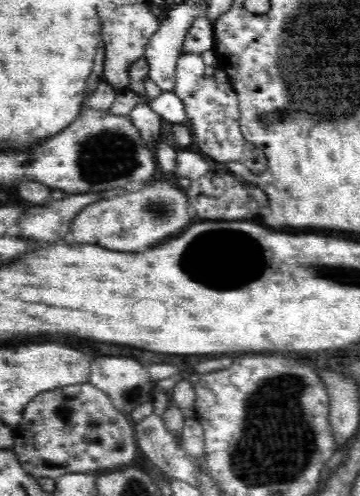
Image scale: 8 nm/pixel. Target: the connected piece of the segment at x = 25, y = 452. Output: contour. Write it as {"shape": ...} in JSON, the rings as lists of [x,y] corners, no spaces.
{"shape":[[[90,382],[74,383],[46,390],[28,401],[23,410],[21,425],[14,429],[14,434],[24,438],[24,446],[16,446],[13,452],[22,468],[36,480],[38,478],[64,477],[68,473],[105,473],[122,468],[132,462],[138,452],[135,442],[135,423],[114,408],[110,397]]]}

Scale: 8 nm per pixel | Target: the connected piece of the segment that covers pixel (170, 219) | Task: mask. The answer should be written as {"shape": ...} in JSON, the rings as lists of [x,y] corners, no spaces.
{"shape":[[[151,181],[144,183],[137,192],[118,192],[108,198],[97,200],[85,206],[71,222],[70,235],[82,244],[98,244],[108,250],[122,252],[142,252],[152,246],[166,242],[168,238],[178,236],[193,214],[189,198],[177,184]]]}

